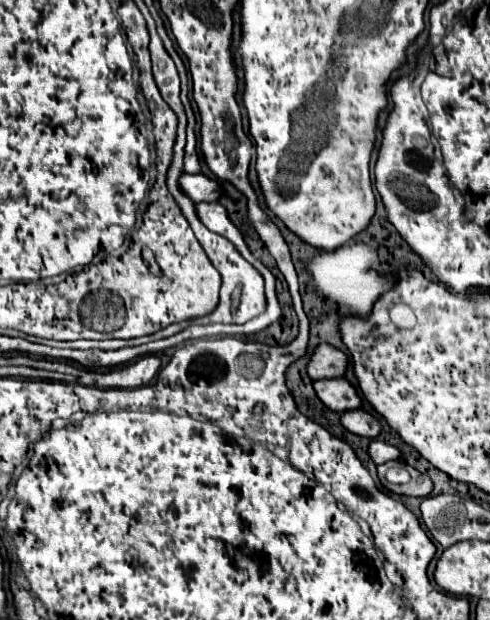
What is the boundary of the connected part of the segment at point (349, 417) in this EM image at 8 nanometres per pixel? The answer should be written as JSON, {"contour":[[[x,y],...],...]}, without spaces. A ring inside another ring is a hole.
{"contour":[[[351,410],[351,412],[345,412],[341,416],[341,424],[353,432],[353,434],[359,434],[359,436],[365,436],[365,438],[377,438],[381,434],[381,420],[377,420],[371,412],[367,410]]]}

